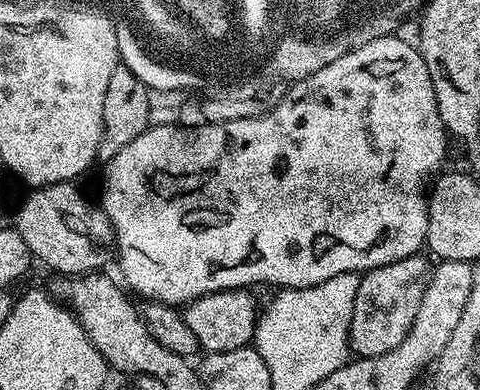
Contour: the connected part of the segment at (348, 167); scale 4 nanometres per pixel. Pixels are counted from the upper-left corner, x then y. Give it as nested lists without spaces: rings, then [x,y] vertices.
[[[374,38],[371,42],[364,43],[363,46],[360,46],[360,44],[355,45],[352,51],[346,56],[340,57],[340,59],[333,61],[328,67],[321,68],[321,70],[314,75],[308,76],[306,79],[300,80],[298,83],[292,85],[290,89],[286,91],[283,98],[265,114],[253,115],[250,118],[228,119],[224,122],[210,120],[199,126],[181,126],[179,124],[170,126],[149,125],[144,132],[140,132],[140,136],[136,136],[136,140],[132,140],[132,144],[120,148],[120,152],[116,152],[116,156],[110,161],[107,161],[104,166],[104,168],[106,168],[106,175],[102,178],[102,200],[100,199],[100,207],[104,213],[109,215],[112,225],[116,228],[120,228],[123,278],[121,278],[121,281],[125,283],[135,295],[138,293],[139,296],[142,297],[142,300],[163,302],[165,306],[178,308],[183,304],[195,302],[196,299],[205,294],[220,292],[221,290],[254,288],[257,282],[267,282],[268,285],[274,286],[273,288],[299,290],[300,288],[315,286],[316,284],[324,284],[324,280],[332,280],[332,276],[358,274],[359,272],[365,272],[372,268],[380,268],[384,264],[392,264],[396,260],[404,260],[408,256],[419,253],[419,251],[426,246],[426,233],[428,232],[428,191],[443,169],[441,166],[442,161],[446,158],[446,142],[448,143],[448,131],[438,111],[436,92],[432,88],[432,76],[424,64],[422,51],[418,49],[417,45],[410,43],[409,46],[402,38]]]

